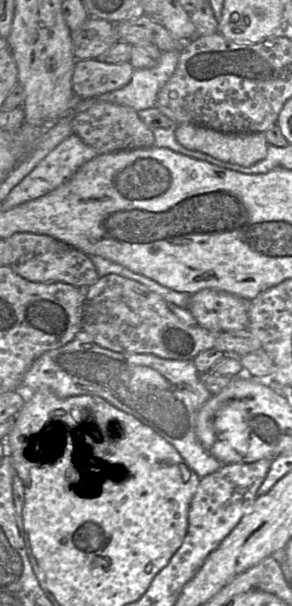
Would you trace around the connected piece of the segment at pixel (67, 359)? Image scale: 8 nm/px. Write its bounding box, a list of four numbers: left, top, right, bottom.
[18,330,224,478]

